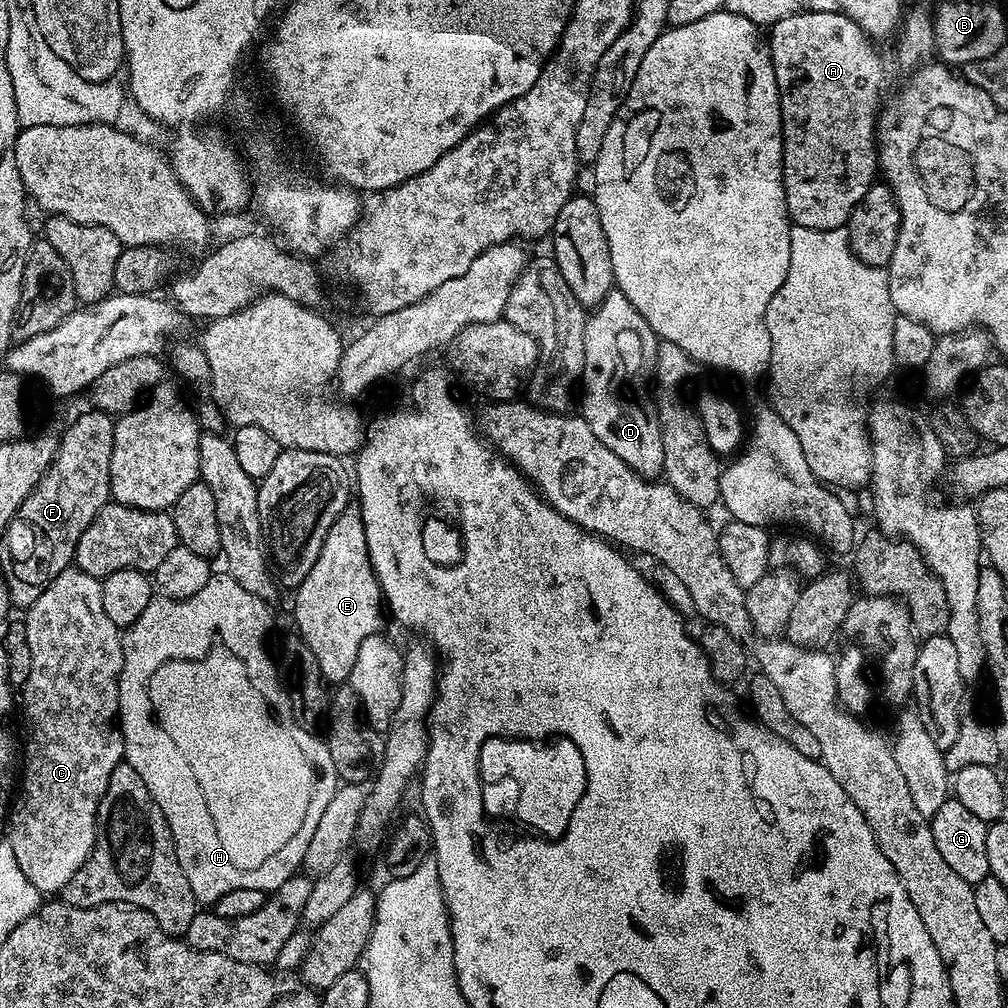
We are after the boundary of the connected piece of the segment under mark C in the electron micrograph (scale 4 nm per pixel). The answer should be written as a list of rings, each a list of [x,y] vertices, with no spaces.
[[[70,566],[34,602],[32,607],[27,609],[26,619],[23,621],[26,626],[26,642],[30,642],[30,678],[26,678],[22,689],[24,695],[24,720],[28,723],[28,741],[24,744],[24,777],[19,777],[18,792],[20,797],[13,799],[10,804],[8,816],[8,832],[6,838],[10,846],[14,846],[14,858],[18,858],[18,866],[22,866],[22,874],[30,878],[30,882],[42,894],[48,892],[59,893],[68,885],[70,878],[86,861],[92,857],[92,849],[96,847],[96,815],[102,794],[106,794],[106,786],[110,782],[110,774],[124,760],[124,739],[120,733],[120,671],[124,661],[124,641],[121,629],[110,622],[106,615],[106,609],[102,606],[101,581],[97,577],[86,574],[82,569]]]

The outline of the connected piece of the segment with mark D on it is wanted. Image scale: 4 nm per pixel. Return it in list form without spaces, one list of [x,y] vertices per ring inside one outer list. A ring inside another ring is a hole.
[[[613,290],[584,322],[584,374],[578,412],[602,442],[639,476],[656,478],[664,471],[664,443],[656,405],[650,395],[658,337],[634,310],[626,294]]]

